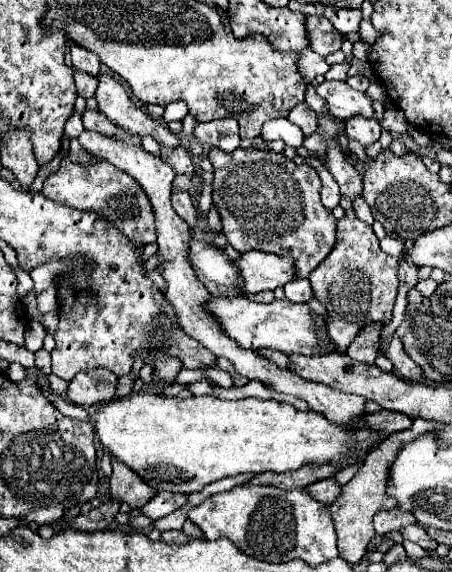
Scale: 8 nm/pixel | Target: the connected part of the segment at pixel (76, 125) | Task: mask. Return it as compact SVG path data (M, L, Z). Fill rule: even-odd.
M74 112L74 114L68 118L68 122L66 122L66 136L68 136L68 138L76 138L82 130L84 130L84 126L82 126L80 114Z

